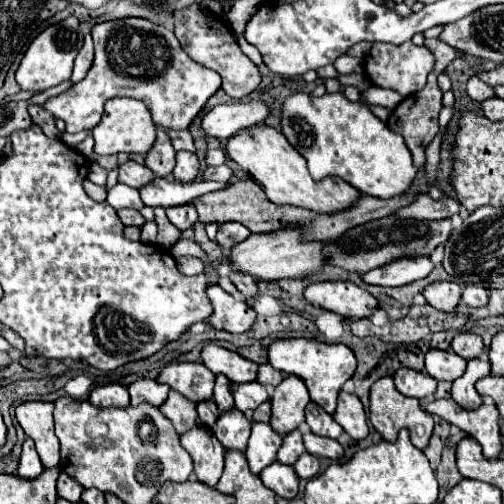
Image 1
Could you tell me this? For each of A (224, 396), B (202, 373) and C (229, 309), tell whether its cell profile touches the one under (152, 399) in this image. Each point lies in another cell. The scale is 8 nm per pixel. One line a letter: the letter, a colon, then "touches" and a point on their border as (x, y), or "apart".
A: apart
B: touches (163, 383)
C: apart

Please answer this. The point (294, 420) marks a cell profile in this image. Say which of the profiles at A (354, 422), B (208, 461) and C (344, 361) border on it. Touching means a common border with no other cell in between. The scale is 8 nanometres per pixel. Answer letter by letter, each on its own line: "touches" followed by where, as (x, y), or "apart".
A: apart
B: apart
C: touches (301, 381)

